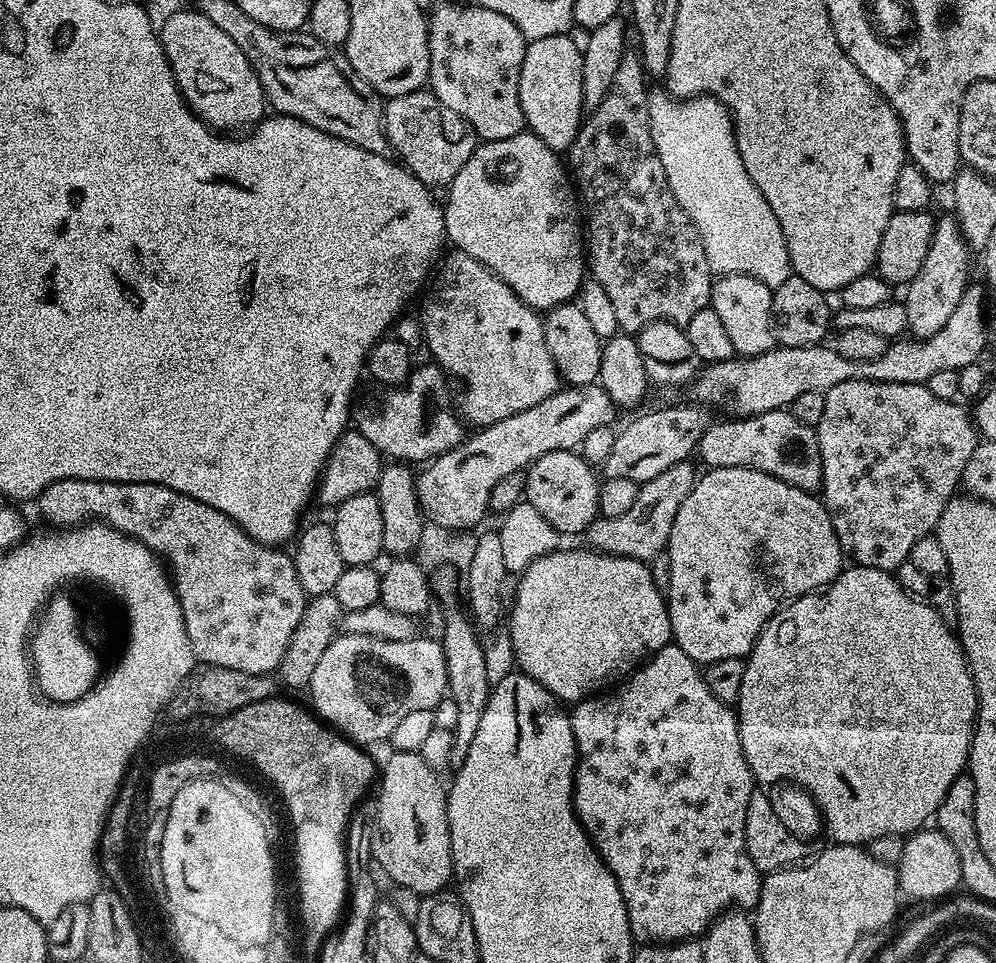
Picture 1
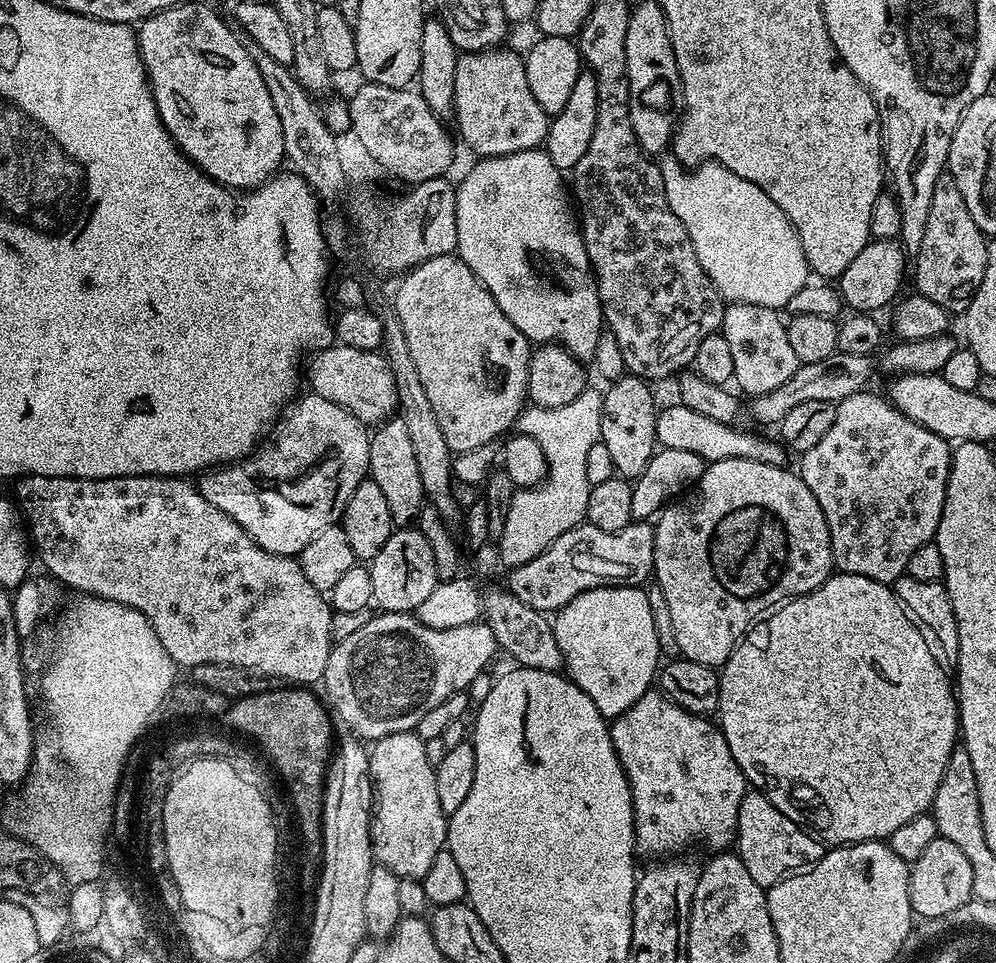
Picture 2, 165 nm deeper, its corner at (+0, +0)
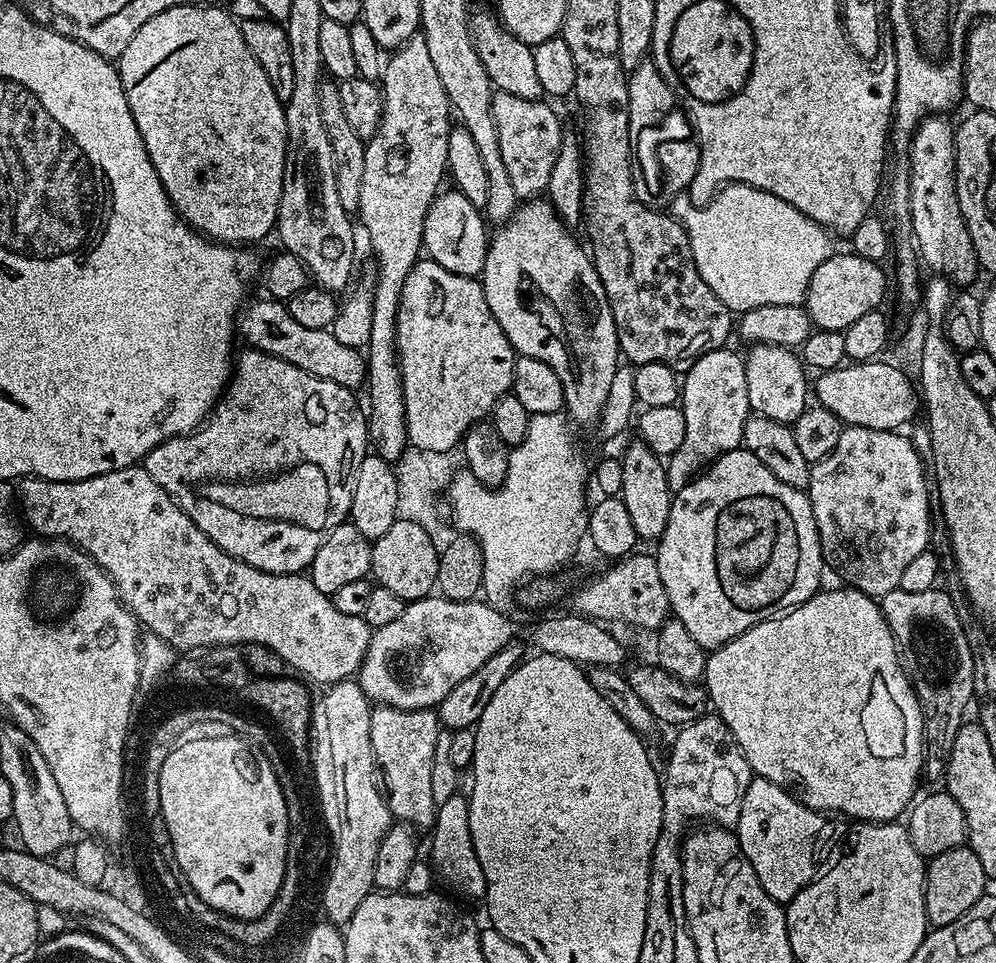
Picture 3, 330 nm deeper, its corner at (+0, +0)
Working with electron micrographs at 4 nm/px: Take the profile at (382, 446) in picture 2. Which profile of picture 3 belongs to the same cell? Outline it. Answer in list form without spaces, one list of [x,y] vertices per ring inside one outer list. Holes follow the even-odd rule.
[[[417,34],[410,37],[404,45],[395,49],[387,57],[384,65],[384,75],[382,77],[382,111],[380,113],[380,125],[376,128],[376,133],[365,143],[364,153],[366,163],[362,169],[362,194],[360,195],[360,211],[358,219],[364,227],[364,232],[368,235],[368,244],[372,247],[372,252],[376,255],[376,264],[380,269],[376,272],[374,279],[374,289],[372,291],[372,318],[370,320],[370,342],[366,349],[366,389],[368,388],[368,404],[366,400],[366,419],[368,421],[368,438],[375,455],[382,457],[389,462],[396,462],[405,449],[409,447],[408,431],[406,430],[406,402],[404,401],[404,383],[400,373],[400,355],[396,349],[396,319],[398,318],[398,302],[402,298],[402,286],[406,286],[406,278],[410,270],[415,266],[417,260],[421,259],[424,246],[424,227],[426,226],[426,214],[430,206],[436,201],[438,193],[441,191],[440,179],[448,172],[447,164],[447,140],[450,131],[450,105],[448,95],[442,86],[442,81],[438,79],[438,70],[434,70],[434,61],[430,58],[430,49],[426,46],[423,35]]]

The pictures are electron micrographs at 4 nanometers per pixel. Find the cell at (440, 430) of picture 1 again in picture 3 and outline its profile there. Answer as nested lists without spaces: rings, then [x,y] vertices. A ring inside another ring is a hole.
[[[273,298],[265,299],[253,299],[239,317],[238,332],[241,337],[244,335],[244,340],[248,343],[245,345],[257,352],[270,354],[282,362],[290,362],[290,366],[298,366],[306,370],[306,374],[338,382],[338,386],[343,388],[356,390],[359,389],[359,384],[361,387],[365,383],[366,360],[361,349],[338,342],[338,338],[334,338],[329,329],[310,330],[310,326],[302,326],[295,318],[290,318],[287,303]]]

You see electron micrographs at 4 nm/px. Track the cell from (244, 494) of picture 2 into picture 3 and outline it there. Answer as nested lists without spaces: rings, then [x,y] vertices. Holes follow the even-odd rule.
[[[244,351],[248,352],[242,353],[241,356],[239,353],[235,357],[230,383],[224,389],[223,396],[217,400],[207,421],[186,436],[175,436],[154,446],[154,450],[150,450],[150,454],[144,457],[142,467],[148,471],[150,478],[154,478],[154,482],[158,482],[158,486],[162,486],[162,490],[166,490],[166,494],[170,494],[174,503],[192,519],[194,526],[198,526],[198,530],[202,530],[202,534],[206,534],[206,538],[210,538],[210,542],[218,545],[223,552],[263,572],[283,576],[300,574],[311,565],[314,554],[318,554],[318,546],[322,546],[329,532],[349,519],[352,511],[354,473],[370,448],[366,412],[361,401],[360,404],[356,401],[357,393],[353,389],[343,388],[338,386],[338,382],[330,382],[314,374],[306,374],[306,370],[290,366],[290,362],[282,362],[265,352]]]

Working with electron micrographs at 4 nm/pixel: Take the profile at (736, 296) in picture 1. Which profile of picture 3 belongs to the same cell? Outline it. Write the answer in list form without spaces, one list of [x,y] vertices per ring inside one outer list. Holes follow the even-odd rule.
[[[753,344],[747,350],[743,359],[751,411],[791,426],[810,400],[810,376],[799,355],[791,348],[773,344]]]

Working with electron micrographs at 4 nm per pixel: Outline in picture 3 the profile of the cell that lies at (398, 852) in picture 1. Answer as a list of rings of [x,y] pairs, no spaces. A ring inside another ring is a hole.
[[[376,706],[372,708],[370,718],[370,742],[376,759],[378,780],[386,793],[388,811],[399,823],[413,829],[431,829],[436,822],[438,805],[430,790],[431,763],[434,757],[434,746],[442,725],[435,711],[398,710]]]

